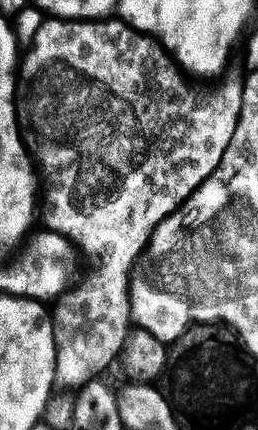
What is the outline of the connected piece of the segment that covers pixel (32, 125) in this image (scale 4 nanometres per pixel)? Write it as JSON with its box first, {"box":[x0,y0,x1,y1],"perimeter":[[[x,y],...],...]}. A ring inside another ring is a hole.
{"box":[16,17,242,389],"perimeter":[[[50,17],[45,20],[47,23],[39,29],[34,35],[34,44],[30,47],[30,52],[25,52],[24,58],[20,63],[20,78],[18,80],[18,98],[16,106],[18,109],[18,121],[28,140],[29,150],[36,158],[37,164],[44,172],[44,191],[46,206],[46,223],[45,226],[53,231],[55,227],[58,230],[54,233],[60,234],[69,239],[75,248],[82,249],[87,247],[90,251],[99,251],[100,254],[106,255],[102,261],[104,263],[104,273],[92,278],[86,285],[85,289],[79,291],[74,299],[68,300],[64,307],[69,315],[75,317],[74,331],[68,327],[64,333],[56,333],[58,353],[57,353],[57,377],[55,382],[59,388],[74,387],[80,389],[88,382],[93,382],[98,375],[108,370],[112,364],[114,366],[121,358],[122,350],[126,347],[126,342],[132,333],[132,285],[128,281],[127,275],[120,271],[118,267],[130,267],[138,258],[143,258],[144,252],[149,248],[151,239],[158,226],[164,220],[178,211],[183,204],[187,203],[193,194],[197,193],[210,177],[216,172],[224,158],[224,153],[228,150],[228,145],[232,142],[238,119],[242,111],[242,88],[241,82],[230,83],[223,91],[212,96],[211,99],[205,99],[202,95],[197,95],[184,78],[183,72],[177,63],[168,54],[161,43],[155,41],[151,36],[144,35],[140,31],[135,31],[133,27],[123,23],[118,19],[110,19],[106,22],[87,21],[84,19],[60,19]],[[54,191],[54,199],[47,196]]]}

